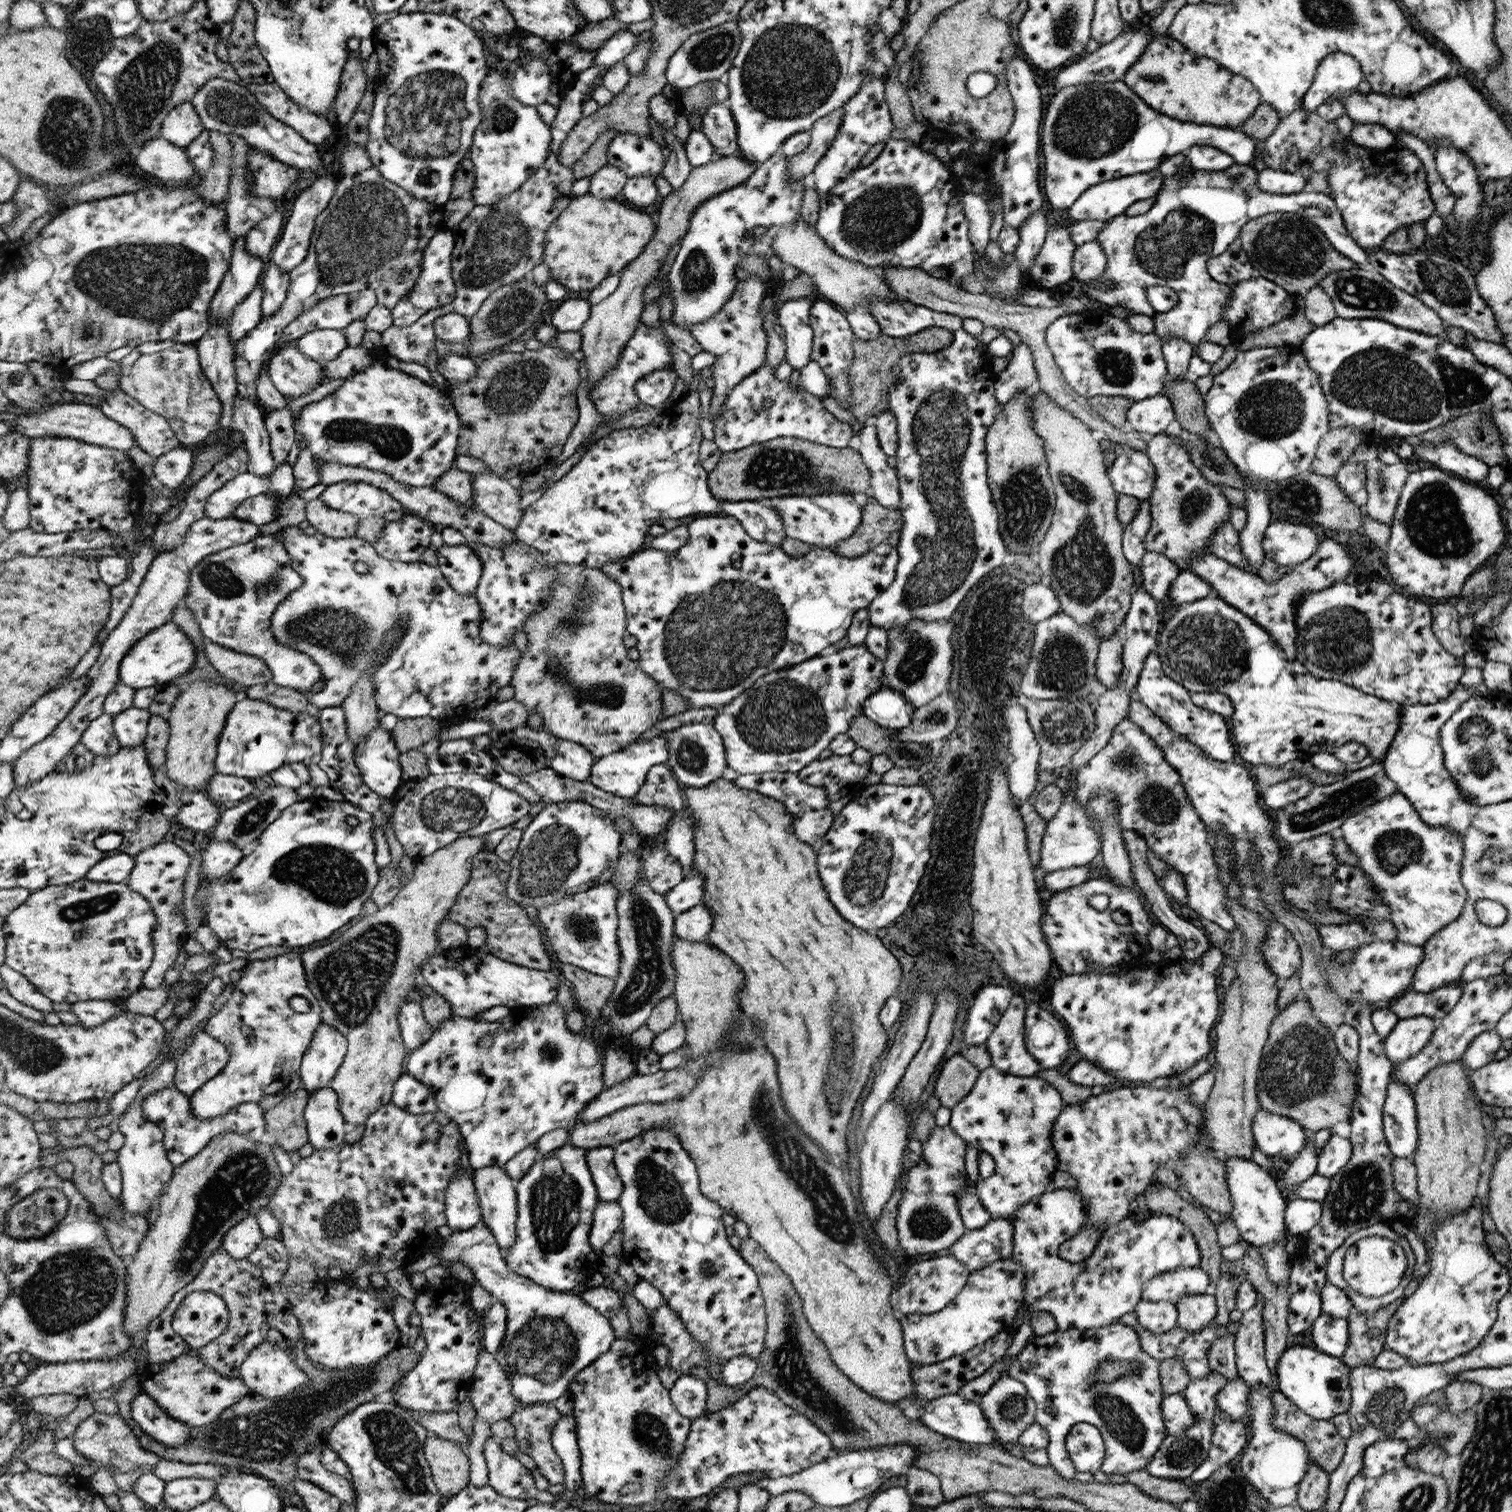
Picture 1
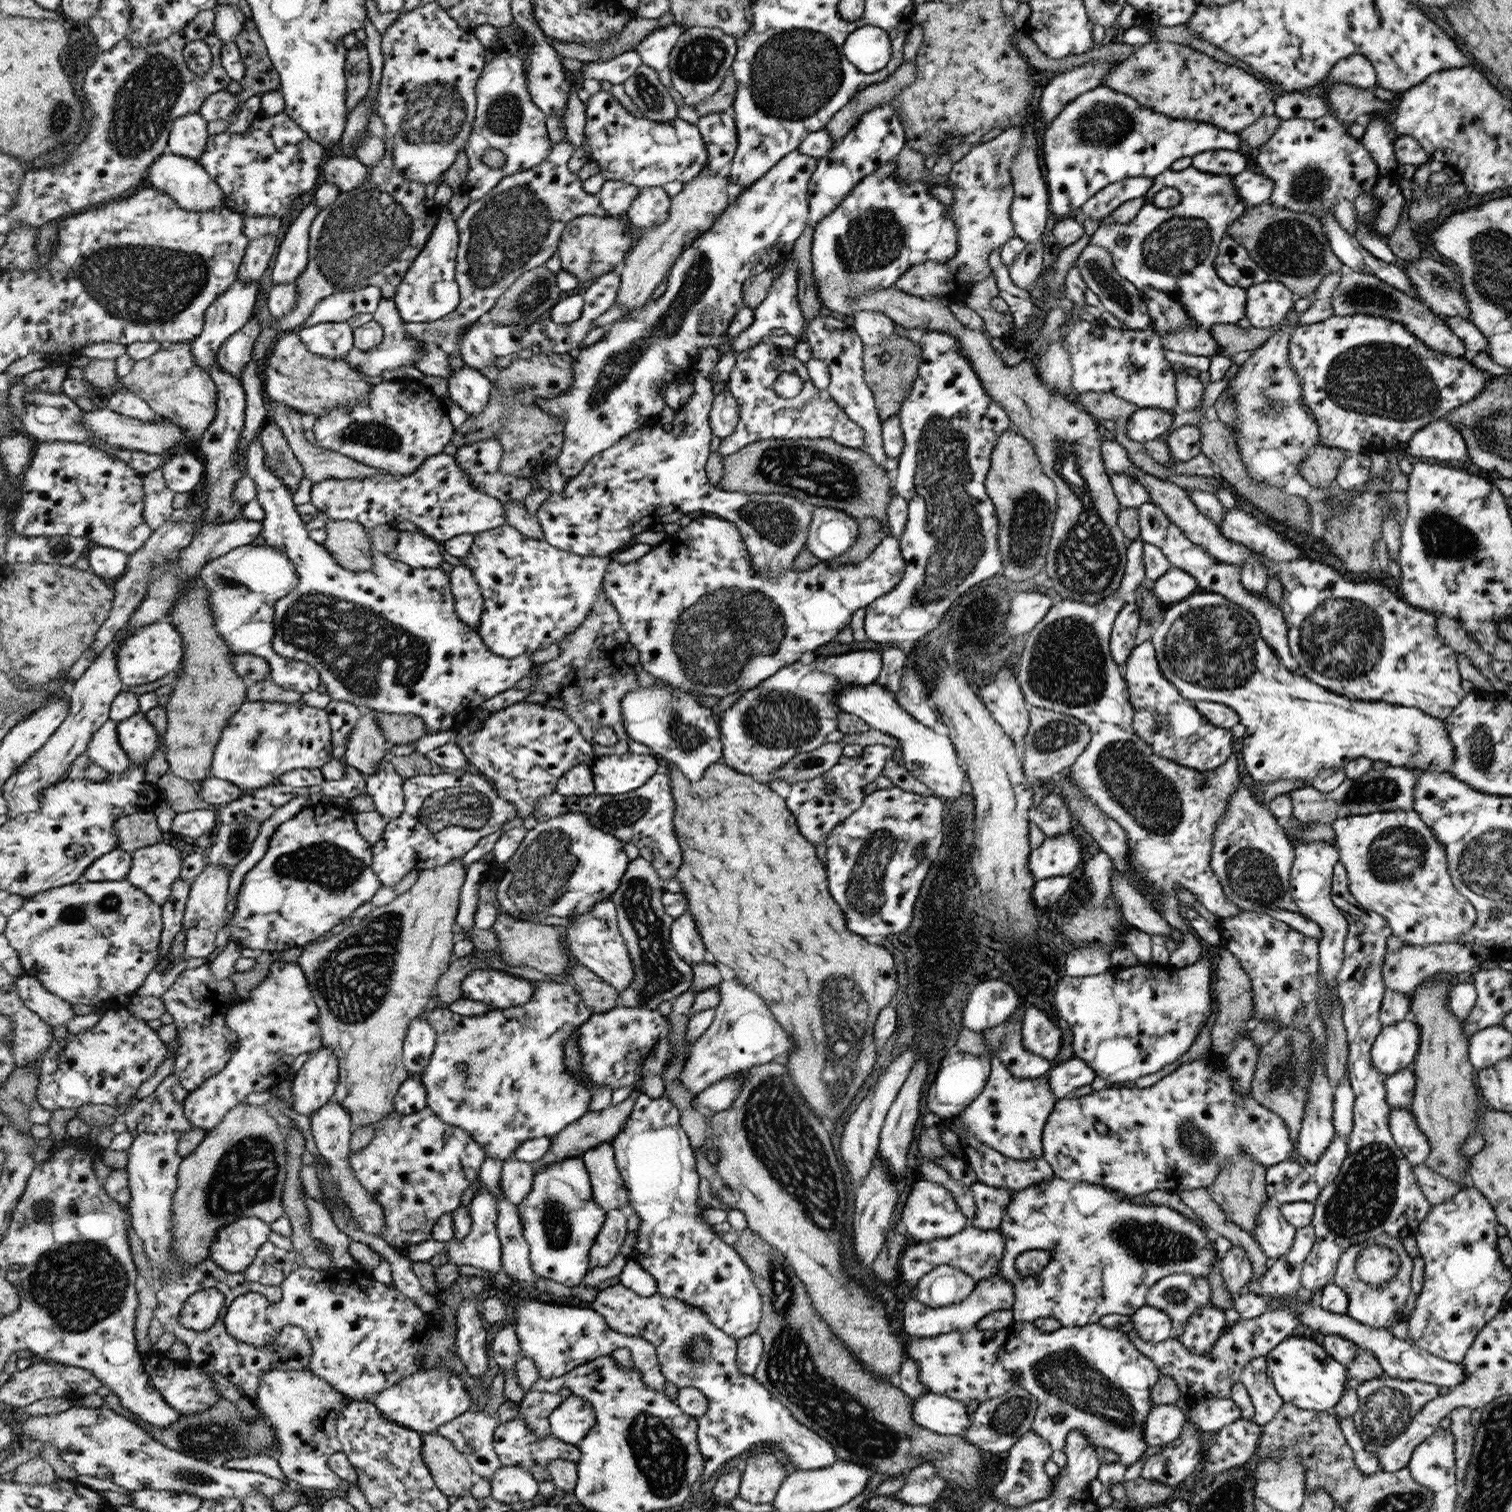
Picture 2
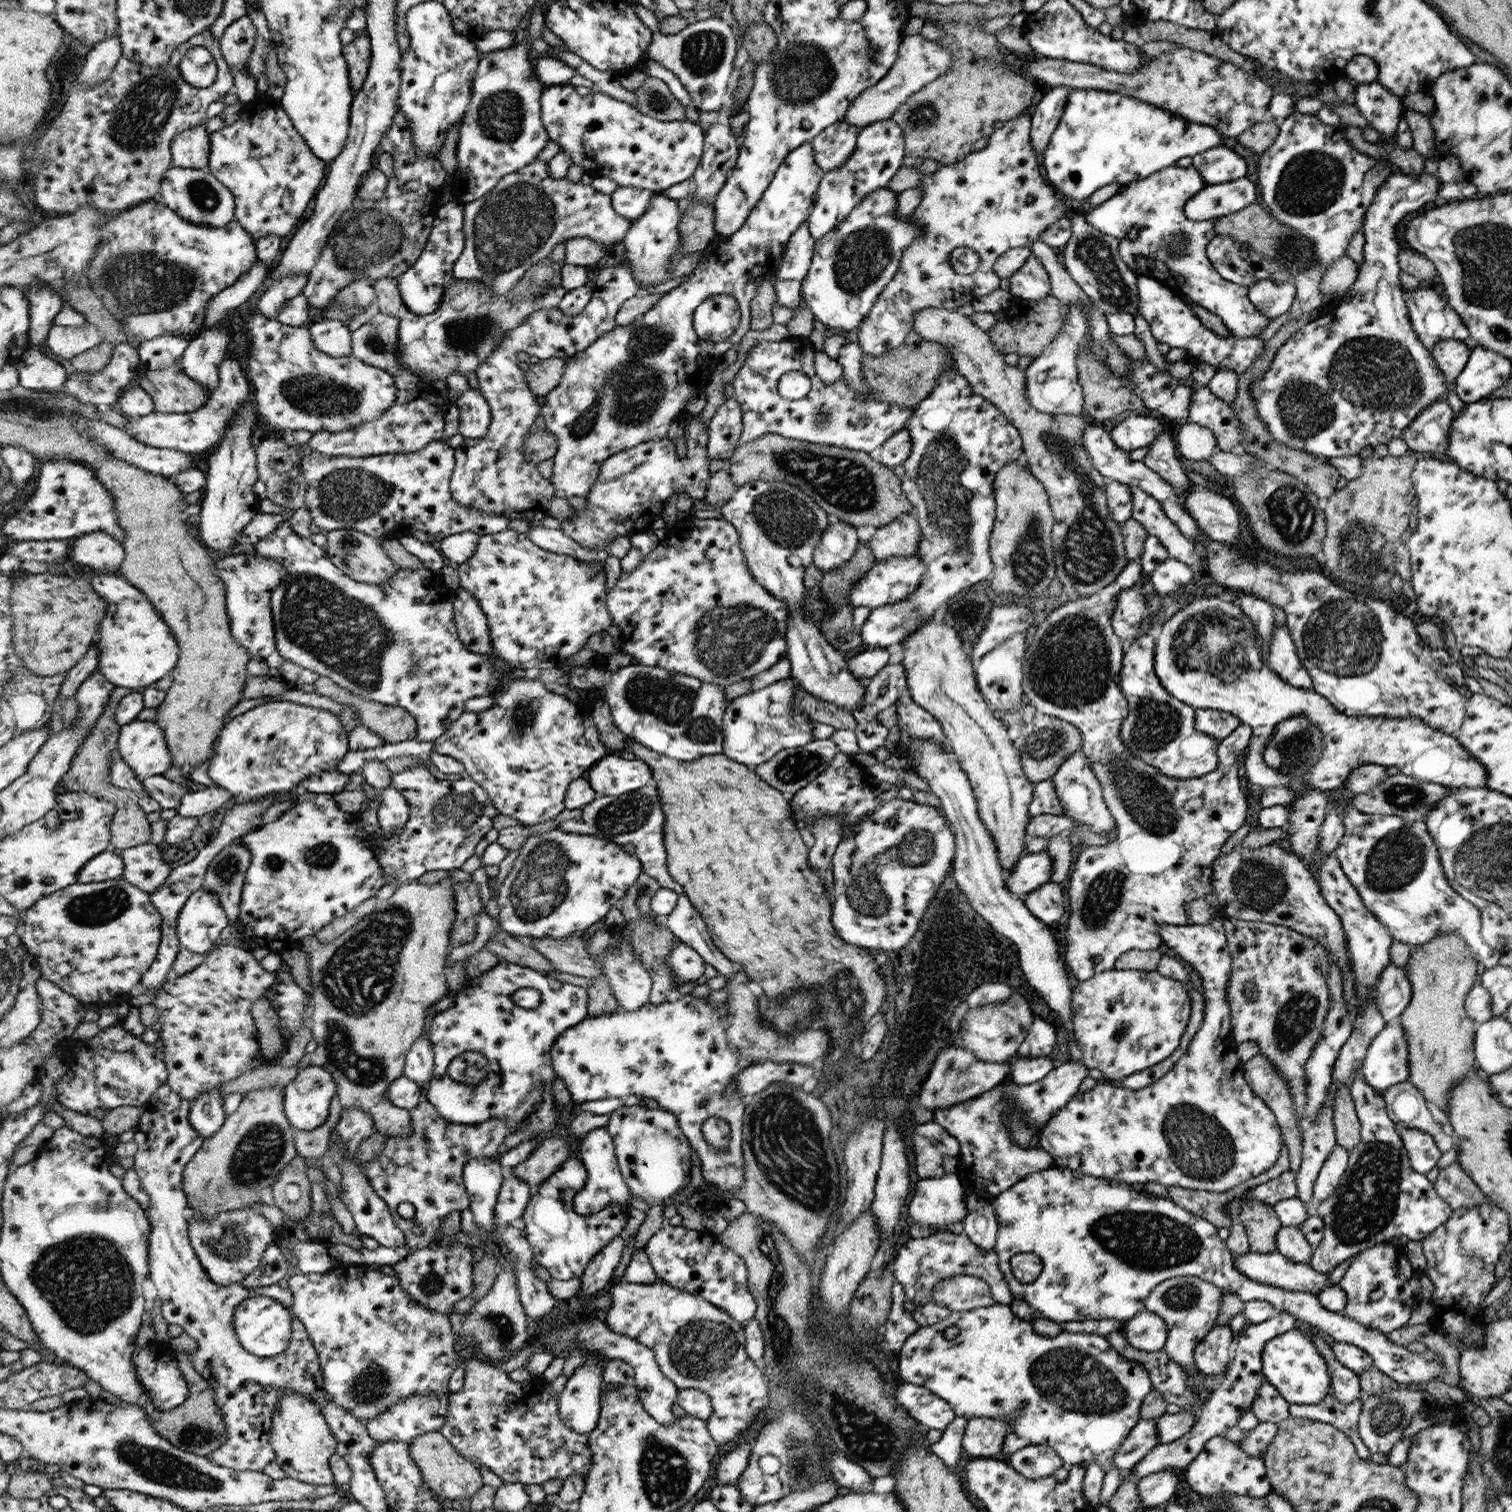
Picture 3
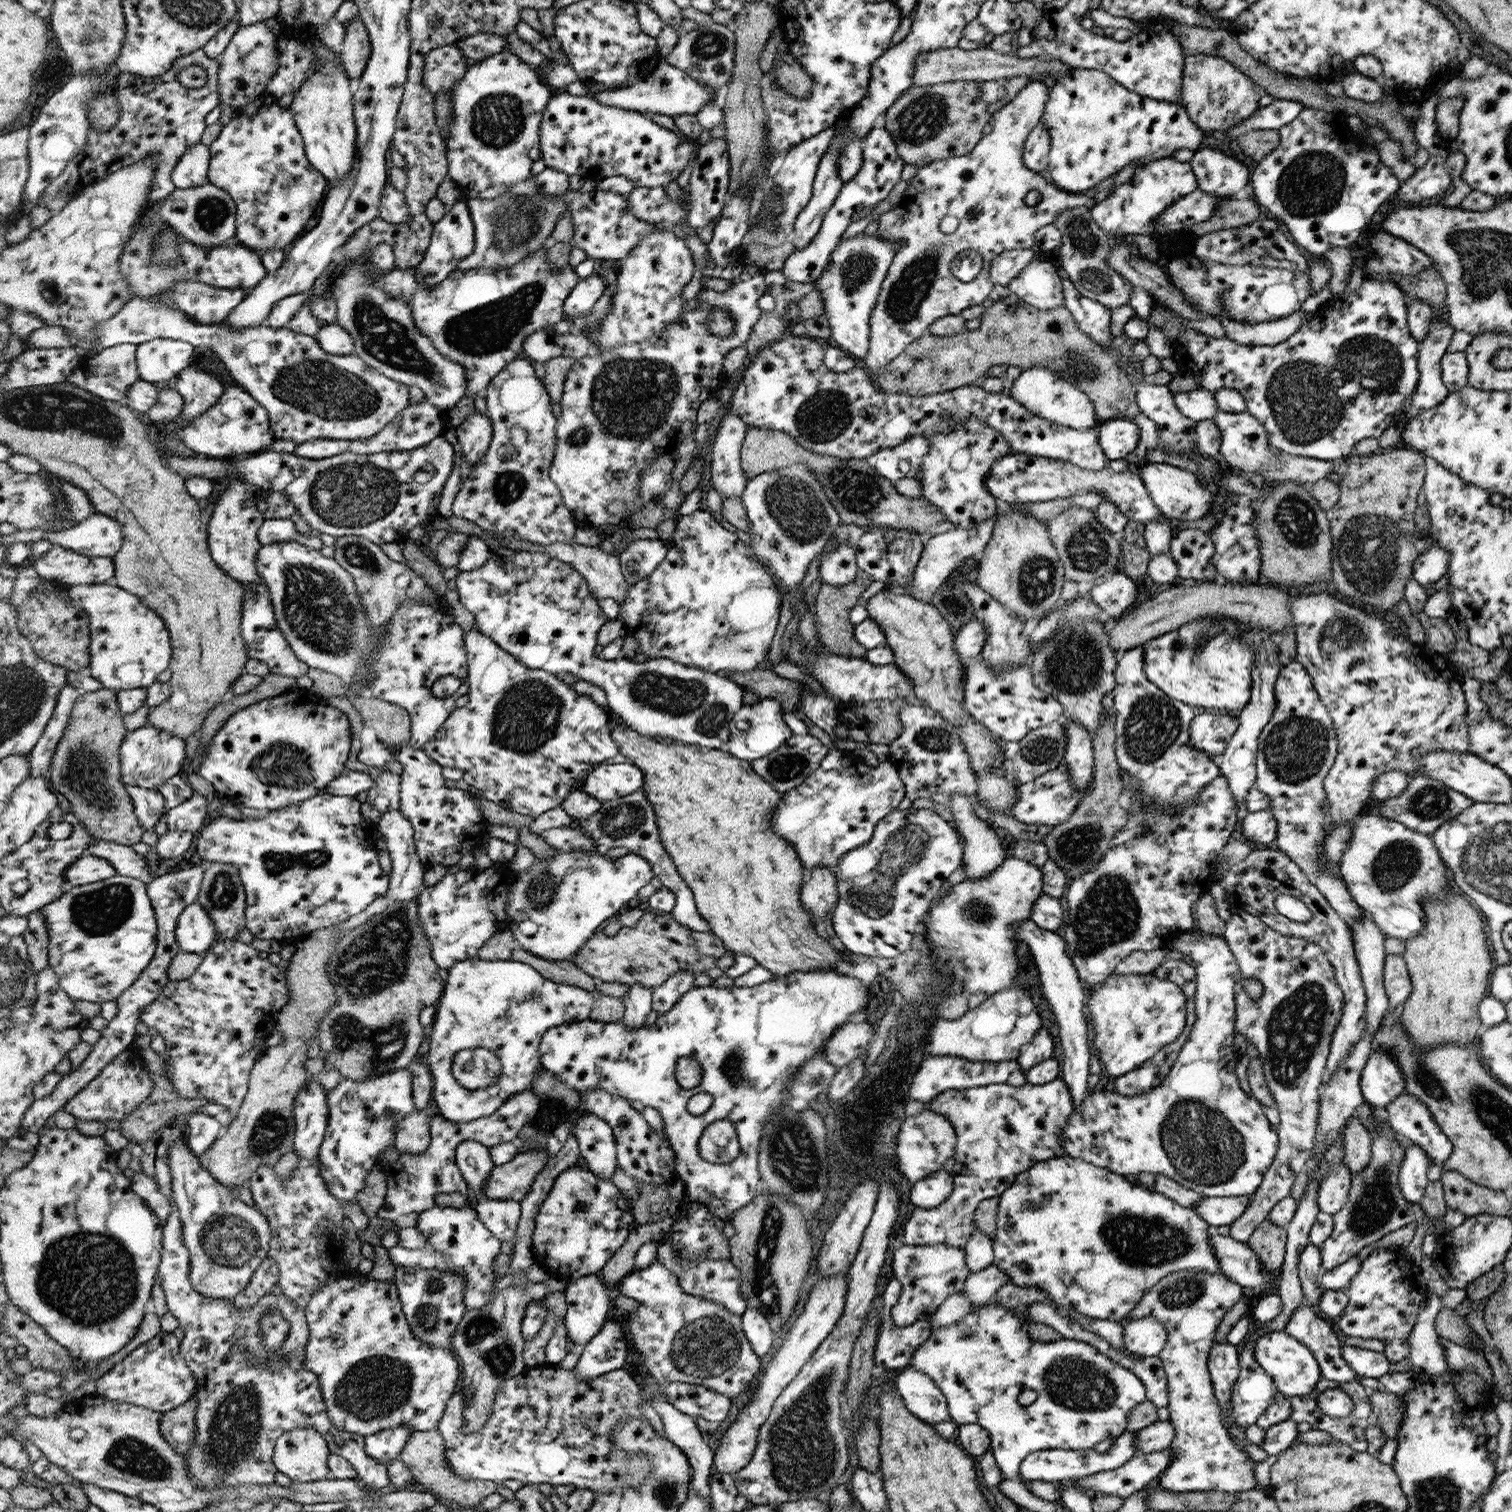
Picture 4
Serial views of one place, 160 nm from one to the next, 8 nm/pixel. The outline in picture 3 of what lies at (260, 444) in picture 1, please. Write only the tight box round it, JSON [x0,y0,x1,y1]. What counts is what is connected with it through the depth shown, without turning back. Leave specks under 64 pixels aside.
[253,517,525,742]

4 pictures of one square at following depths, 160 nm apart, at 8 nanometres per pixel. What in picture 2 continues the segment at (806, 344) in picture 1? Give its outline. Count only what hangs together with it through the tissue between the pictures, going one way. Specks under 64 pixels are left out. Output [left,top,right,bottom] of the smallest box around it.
[733,257,807,355]

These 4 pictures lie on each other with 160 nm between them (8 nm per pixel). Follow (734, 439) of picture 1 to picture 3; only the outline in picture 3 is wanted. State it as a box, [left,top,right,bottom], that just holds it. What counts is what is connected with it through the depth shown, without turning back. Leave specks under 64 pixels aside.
[733,336,913,454]

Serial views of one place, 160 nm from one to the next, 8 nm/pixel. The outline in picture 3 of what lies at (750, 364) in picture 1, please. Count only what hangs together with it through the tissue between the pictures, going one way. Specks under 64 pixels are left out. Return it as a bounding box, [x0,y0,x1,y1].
[708,398,744,470]

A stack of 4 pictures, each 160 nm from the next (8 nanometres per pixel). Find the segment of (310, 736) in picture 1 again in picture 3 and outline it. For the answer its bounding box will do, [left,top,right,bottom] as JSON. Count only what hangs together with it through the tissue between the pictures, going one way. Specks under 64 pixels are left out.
[208,700,350,801]

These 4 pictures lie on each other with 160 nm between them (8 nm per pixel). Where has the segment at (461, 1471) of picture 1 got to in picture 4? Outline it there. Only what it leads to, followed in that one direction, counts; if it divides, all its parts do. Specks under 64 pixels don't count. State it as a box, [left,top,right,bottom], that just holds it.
[399,1430,498,1507]

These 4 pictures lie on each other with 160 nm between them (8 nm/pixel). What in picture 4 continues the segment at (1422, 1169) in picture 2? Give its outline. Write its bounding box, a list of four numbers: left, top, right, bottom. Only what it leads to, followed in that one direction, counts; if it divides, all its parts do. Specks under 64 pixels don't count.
[1440,1170,1511,1217]

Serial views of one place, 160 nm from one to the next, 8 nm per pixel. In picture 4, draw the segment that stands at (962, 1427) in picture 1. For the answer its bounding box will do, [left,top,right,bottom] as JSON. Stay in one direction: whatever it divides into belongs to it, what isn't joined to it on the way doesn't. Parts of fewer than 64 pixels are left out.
[894,1368,951,1425]

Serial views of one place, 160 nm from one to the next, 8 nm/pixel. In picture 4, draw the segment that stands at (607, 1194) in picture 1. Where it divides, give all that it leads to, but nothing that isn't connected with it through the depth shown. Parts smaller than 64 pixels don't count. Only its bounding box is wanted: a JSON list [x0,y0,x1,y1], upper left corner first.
[570,1114,618,1181]

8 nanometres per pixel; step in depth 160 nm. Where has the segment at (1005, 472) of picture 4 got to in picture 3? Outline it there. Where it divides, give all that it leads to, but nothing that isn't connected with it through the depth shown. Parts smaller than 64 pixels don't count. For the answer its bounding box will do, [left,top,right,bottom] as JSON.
[1129,486,1206,572]

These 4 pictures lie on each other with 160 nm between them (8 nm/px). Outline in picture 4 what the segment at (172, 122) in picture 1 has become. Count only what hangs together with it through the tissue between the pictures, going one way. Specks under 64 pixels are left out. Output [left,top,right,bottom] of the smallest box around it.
[173,142,210,189]

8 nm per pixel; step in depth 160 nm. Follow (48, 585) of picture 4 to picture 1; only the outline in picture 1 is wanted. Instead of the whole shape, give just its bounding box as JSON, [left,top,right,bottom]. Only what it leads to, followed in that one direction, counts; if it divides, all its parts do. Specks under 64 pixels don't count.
[121,622,198,689]

